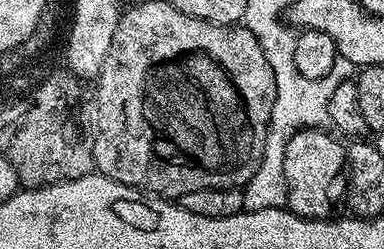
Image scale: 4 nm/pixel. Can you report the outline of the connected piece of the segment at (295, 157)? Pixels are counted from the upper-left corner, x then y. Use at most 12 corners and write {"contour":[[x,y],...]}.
{"contour":[[301,129],[287,143],[287,208],[324,221],[347,184],[346,146]]}

